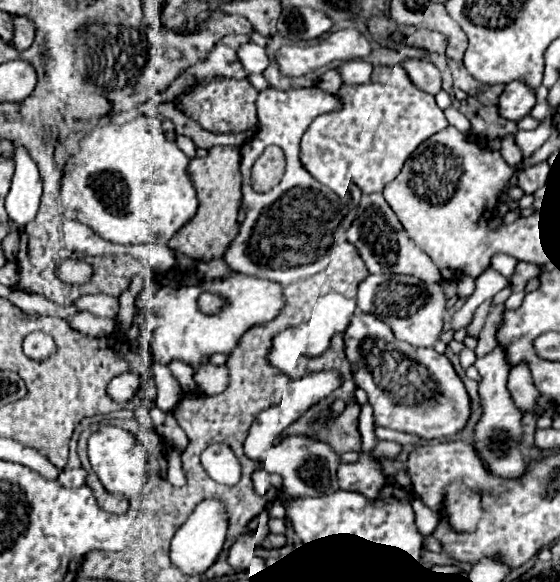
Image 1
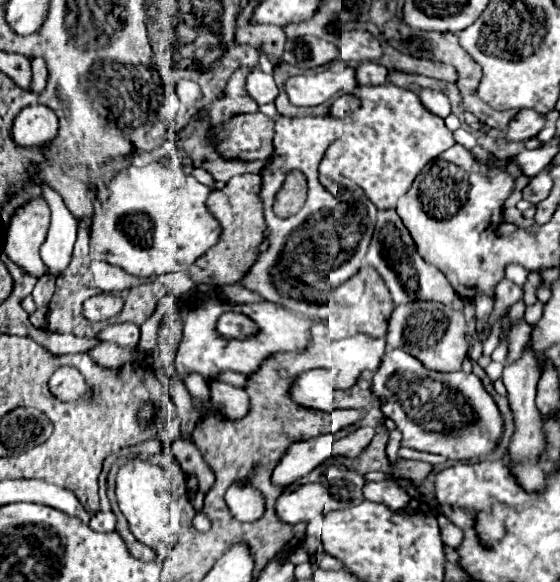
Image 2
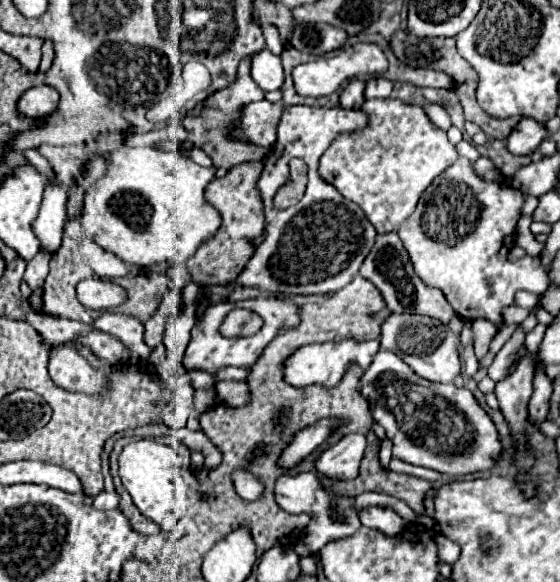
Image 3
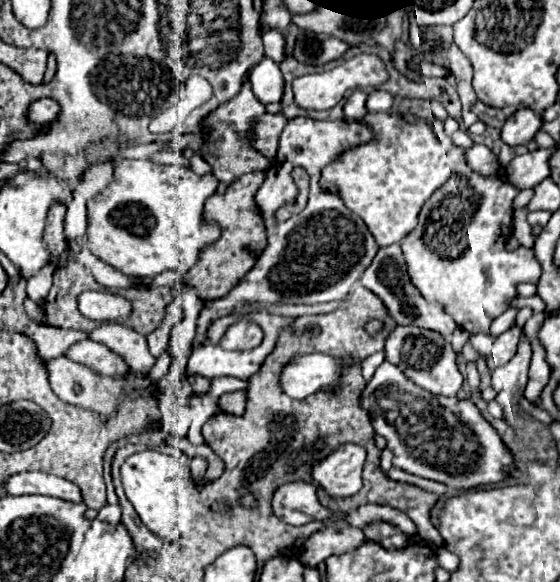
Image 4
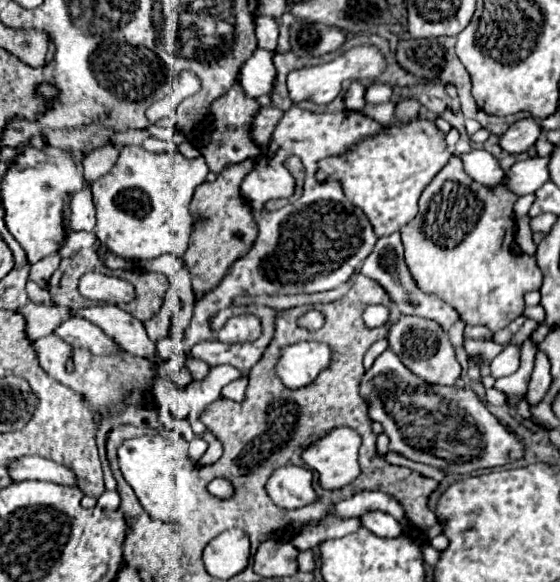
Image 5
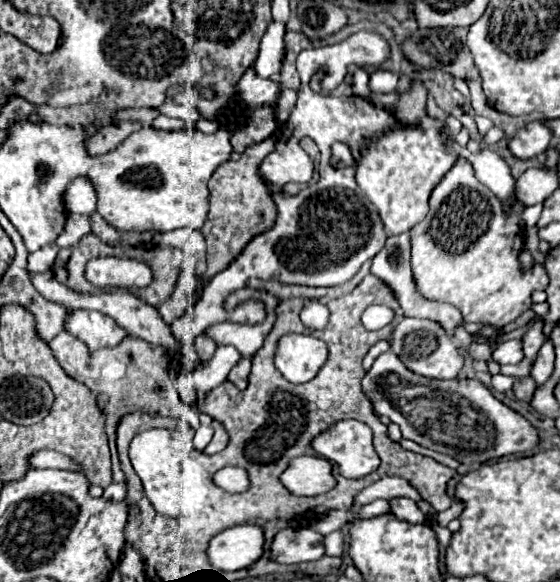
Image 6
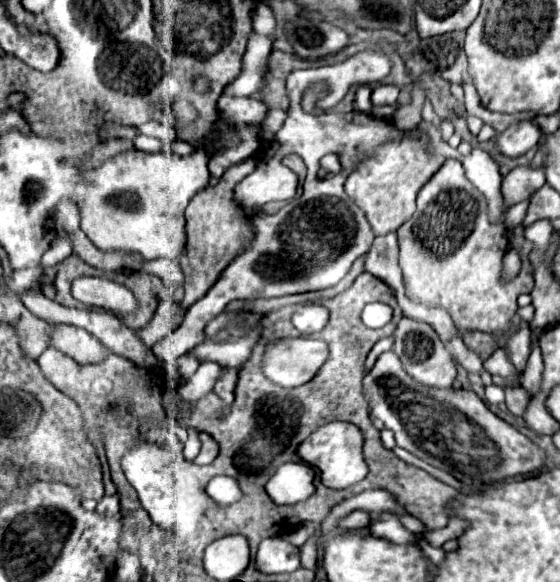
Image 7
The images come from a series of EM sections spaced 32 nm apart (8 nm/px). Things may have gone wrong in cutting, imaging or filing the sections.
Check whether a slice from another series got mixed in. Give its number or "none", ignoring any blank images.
none

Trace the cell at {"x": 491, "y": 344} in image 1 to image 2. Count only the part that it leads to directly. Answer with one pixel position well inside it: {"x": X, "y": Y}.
{"x": 519, "y": 337}

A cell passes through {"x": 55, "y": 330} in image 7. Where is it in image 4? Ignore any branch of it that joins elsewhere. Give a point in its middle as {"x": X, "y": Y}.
{"x": 96, "y": 356}

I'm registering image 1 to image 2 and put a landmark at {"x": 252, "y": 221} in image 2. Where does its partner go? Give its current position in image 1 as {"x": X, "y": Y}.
{"x": 229, "y": 194}

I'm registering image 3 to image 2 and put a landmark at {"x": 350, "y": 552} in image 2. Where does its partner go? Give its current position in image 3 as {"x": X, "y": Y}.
{"x": 349, "y": 581}

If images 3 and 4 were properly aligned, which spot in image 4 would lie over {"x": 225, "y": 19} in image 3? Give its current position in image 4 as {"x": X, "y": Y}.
{"x": 227, "y": 30}

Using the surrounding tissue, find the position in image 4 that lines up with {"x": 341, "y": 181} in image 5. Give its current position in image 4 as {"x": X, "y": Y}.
{"x": 342, "y": 189}

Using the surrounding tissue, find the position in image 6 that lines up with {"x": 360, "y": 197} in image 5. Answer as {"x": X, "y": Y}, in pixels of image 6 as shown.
{"x": 372, "y": 190}

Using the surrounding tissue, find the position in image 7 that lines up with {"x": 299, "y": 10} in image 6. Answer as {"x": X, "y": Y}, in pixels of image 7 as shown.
{"x": 290, "y": 30}

